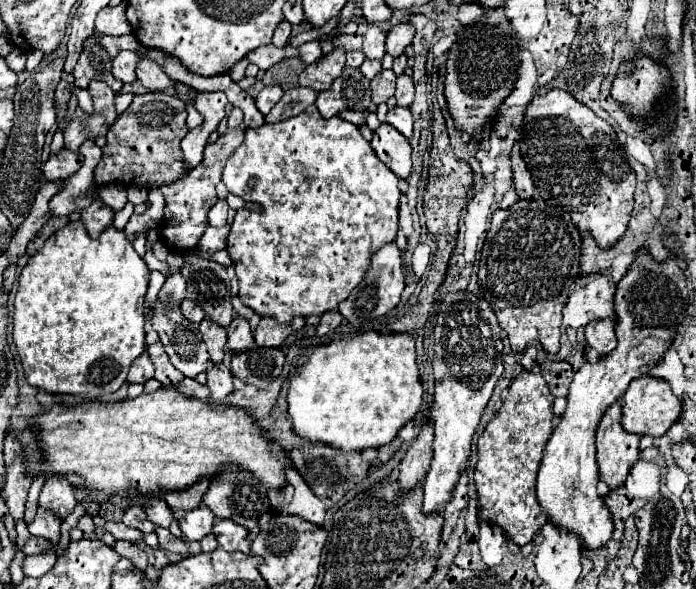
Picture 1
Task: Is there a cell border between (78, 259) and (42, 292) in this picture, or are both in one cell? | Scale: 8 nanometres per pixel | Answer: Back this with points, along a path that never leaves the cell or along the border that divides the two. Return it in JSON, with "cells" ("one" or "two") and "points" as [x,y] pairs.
{"cells":"one","points":[[56,277]]}

